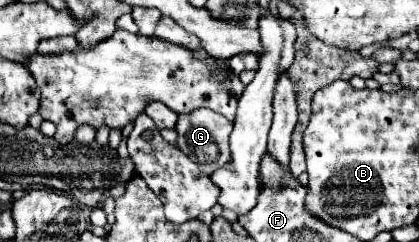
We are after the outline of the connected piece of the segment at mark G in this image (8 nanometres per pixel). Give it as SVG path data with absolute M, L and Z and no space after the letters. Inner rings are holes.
M194 109L194 113L184 113L178 115L178 141L176 145L192 159L198 163L200 171L204 175L212 175L216 169L226 167L230 159L230 149L228 149L228 137L232 133L234 123L228 121L226 117L210 111L210 109Z

